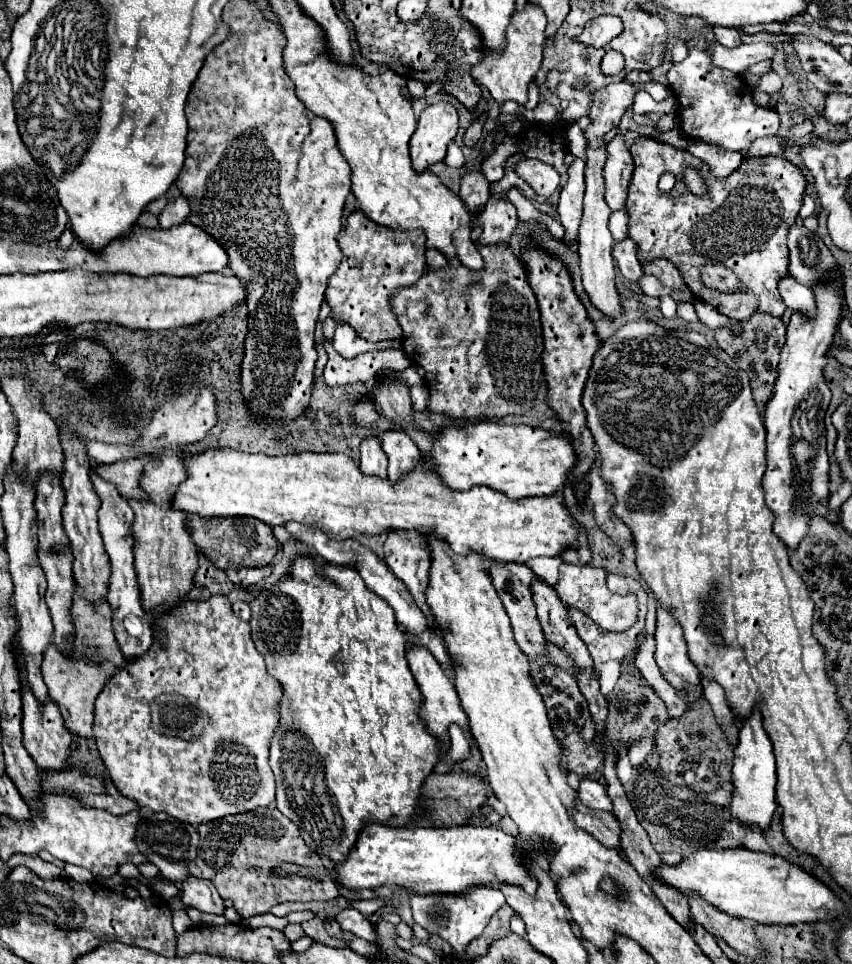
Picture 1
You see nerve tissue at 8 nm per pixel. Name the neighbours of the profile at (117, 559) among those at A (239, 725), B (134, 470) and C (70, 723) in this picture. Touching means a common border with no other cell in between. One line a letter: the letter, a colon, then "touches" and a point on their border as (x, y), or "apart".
A: touches (140, 656)
B: touches (112, 484)
C: touches (113, 631)

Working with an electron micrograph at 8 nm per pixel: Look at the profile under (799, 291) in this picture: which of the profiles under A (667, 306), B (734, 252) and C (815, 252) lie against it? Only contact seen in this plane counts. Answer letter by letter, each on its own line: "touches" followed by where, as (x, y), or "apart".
A: apart
B: touches (779, 290)
C: touches (799, 281)

